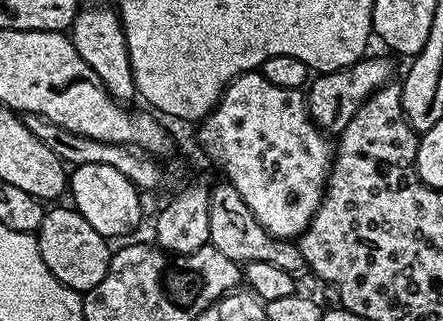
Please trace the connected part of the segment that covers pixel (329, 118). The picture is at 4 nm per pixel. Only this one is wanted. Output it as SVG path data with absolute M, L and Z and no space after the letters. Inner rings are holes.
M365 55L350 67L311 78L306 89L308 113L312 116L312 122L325 134L340 134L346 123L350 123L350 119L358 115L358 107L362 107L362 103L366 103L366 99L370 99L370 95L374 95L376 90L393 80L392 72L396 69L395 63L391 61L393 58L372 56Z

